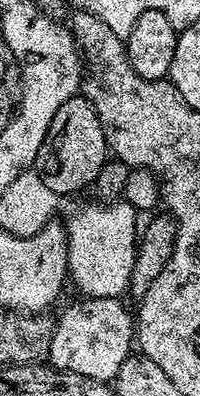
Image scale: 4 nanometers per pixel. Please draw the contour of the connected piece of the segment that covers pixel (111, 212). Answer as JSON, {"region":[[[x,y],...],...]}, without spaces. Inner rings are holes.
{"region":[[[124,200],[86,206],[68,222],[68,278],[88,298],[118,298],[127,293],[140,239],[139,215]]]}

